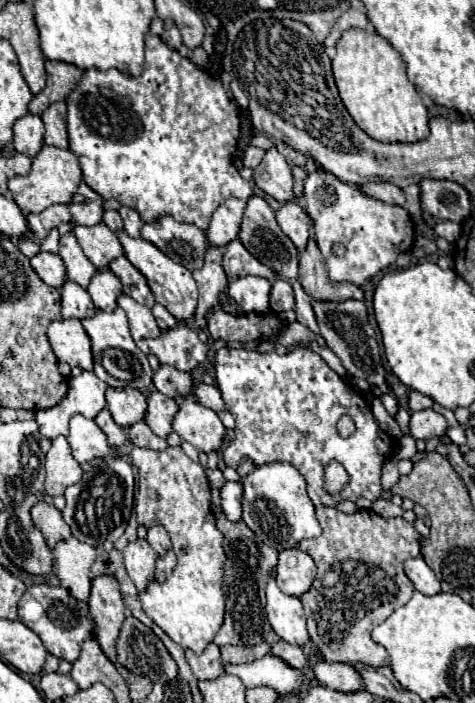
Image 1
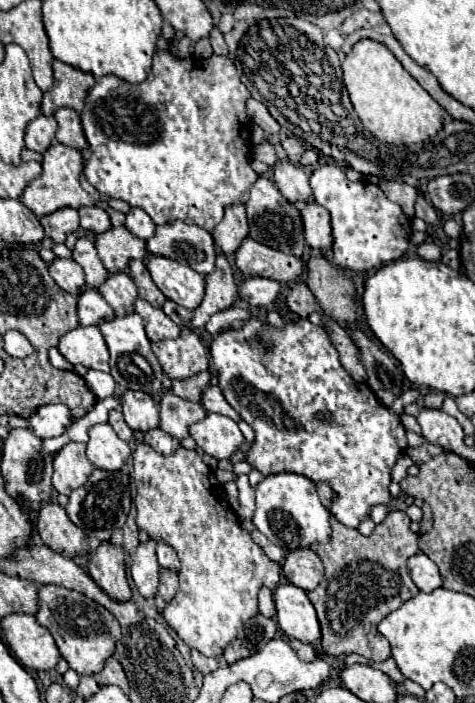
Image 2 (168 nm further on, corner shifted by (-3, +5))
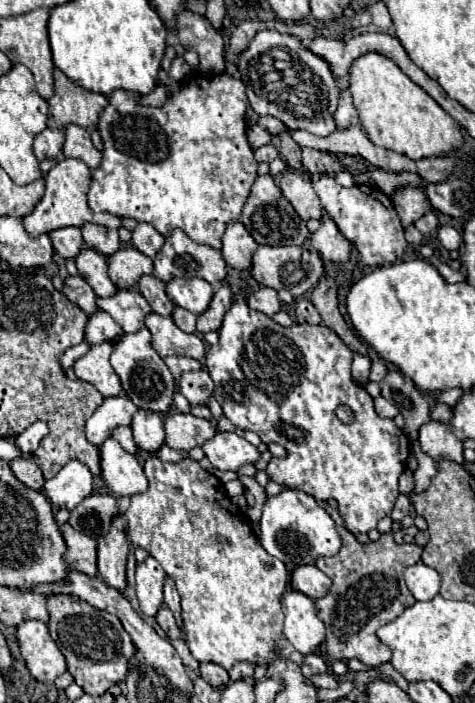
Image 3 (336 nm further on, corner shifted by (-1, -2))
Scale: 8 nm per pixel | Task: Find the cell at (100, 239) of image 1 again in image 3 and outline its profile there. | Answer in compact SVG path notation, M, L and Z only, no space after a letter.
M119 248L107 256L109 278L117 288L131 288L137 284L137 278L153 272L153 260L141 254L137 248Z

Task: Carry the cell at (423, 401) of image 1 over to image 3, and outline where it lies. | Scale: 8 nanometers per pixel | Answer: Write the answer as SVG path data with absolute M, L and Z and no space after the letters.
M437 404L431 410L431 418L437 422L449 422L451 420L451 408L447 404Z

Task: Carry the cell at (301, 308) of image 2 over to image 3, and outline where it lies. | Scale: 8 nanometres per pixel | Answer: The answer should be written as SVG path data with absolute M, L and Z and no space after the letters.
M307 298L295 302L295 318L299 324L321 324L321 316Z

